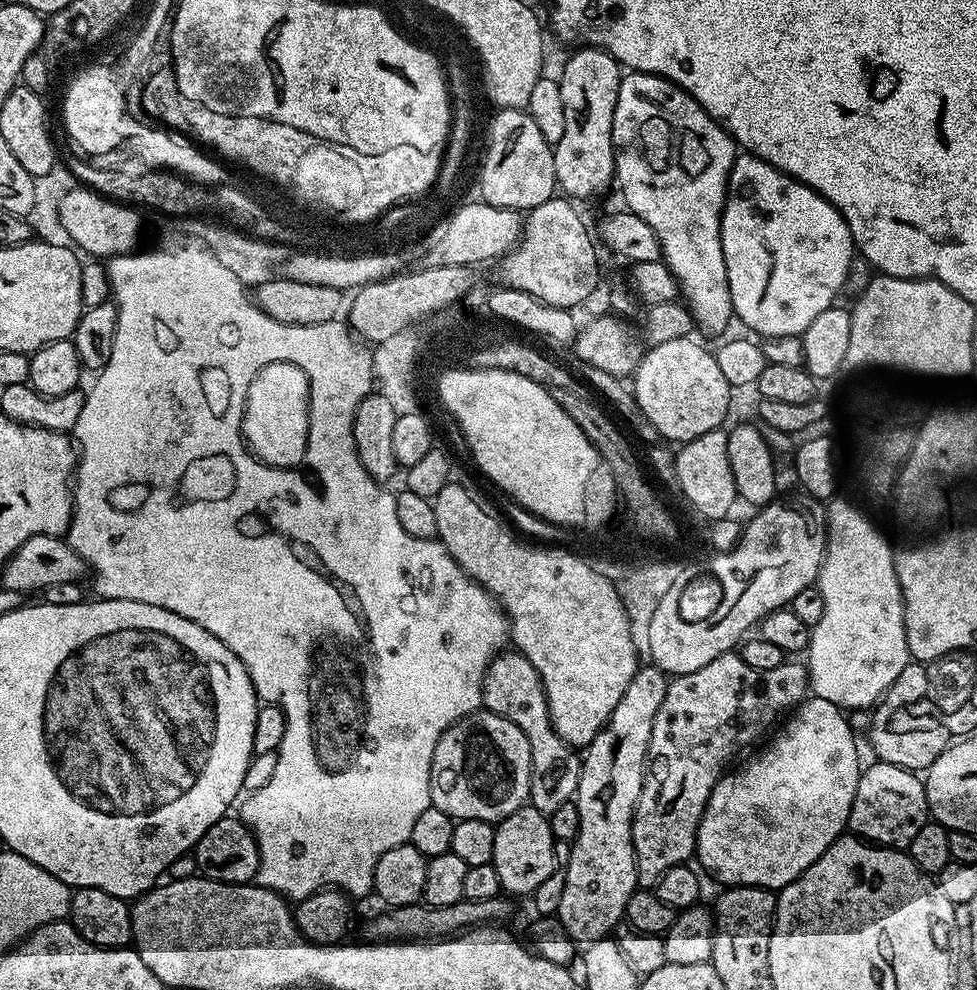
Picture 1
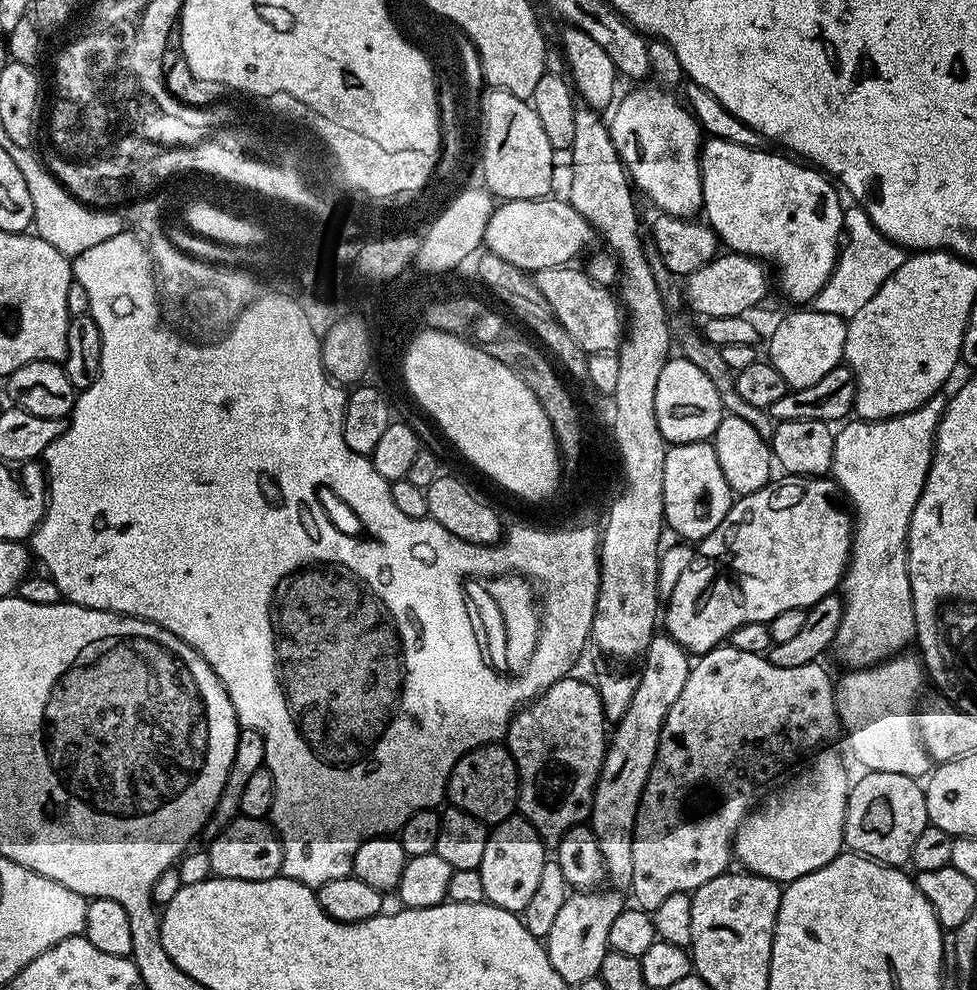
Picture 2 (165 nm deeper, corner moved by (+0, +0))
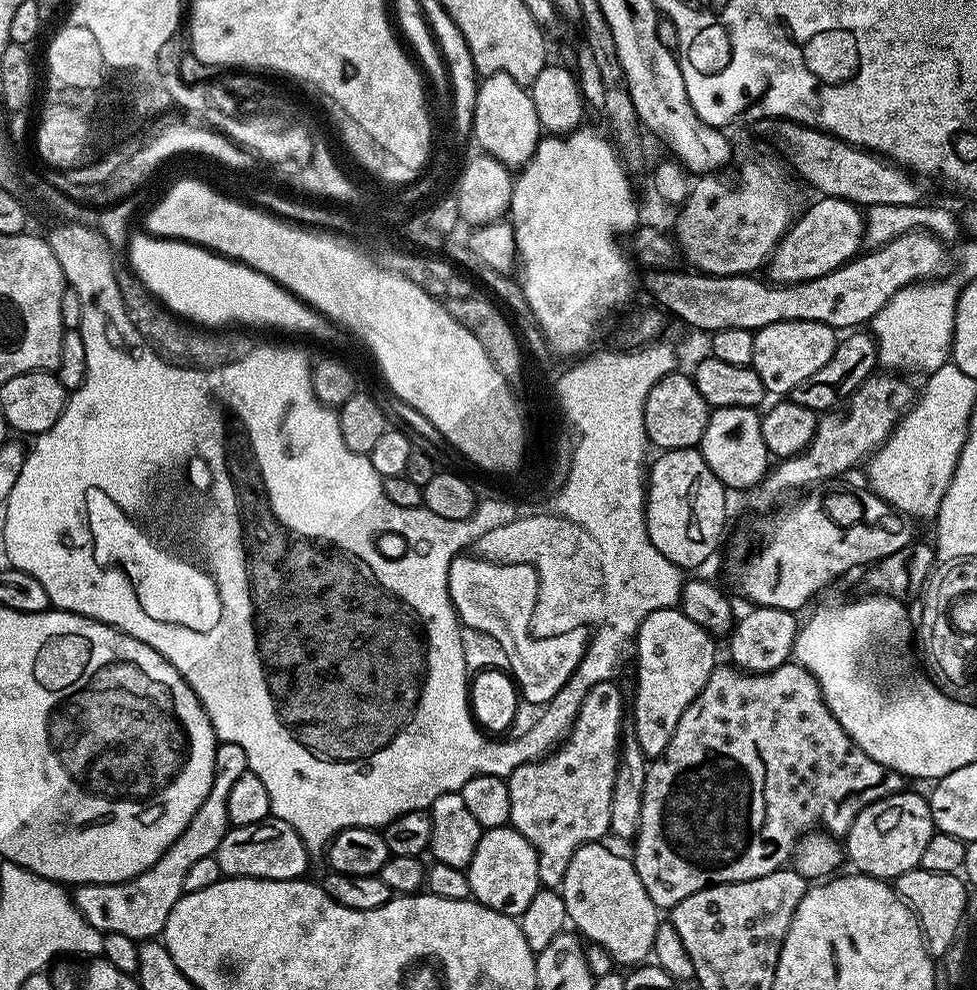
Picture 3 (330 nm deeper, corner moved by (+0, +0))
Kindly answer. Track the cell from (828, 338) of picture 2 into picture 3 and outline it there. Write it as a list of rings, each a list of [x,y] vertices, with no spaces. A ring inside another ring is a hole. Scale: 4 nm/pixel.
[[[783,320],[774,322],[765,328],[758,328],[754,333],[754,358],[751,367],[762,378],[762,386],[765,393],[776,395],[776,398],[787,397],[805,378],[810,378],[810,374],[815,374],[817,370],[822,370],[826,362],[834,354],[838,343],[837,329],[826,326],[822,322],[802,322],[801,320]]]

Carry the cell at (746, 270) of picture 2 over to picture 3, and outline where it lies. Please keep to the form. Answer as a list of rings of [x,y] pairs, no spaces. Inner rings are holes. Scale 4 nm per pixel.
[[[820,196],[797,215],[792,227],[778,242],[766,265],[767,279],[773,284],[797,284],[822,278],[822,274],[844,267],[861,251],[864,243],[865,213],[842,198]]]

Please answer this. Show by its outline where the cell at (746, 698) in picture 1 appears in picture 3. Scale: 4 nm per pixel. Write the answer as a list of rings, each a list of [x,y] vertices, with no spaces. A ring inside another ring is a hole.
[[[789,662],[769,672],[742,672],[735,666],[727,667],[717,666],[712,671],[698,698],[694,698],[694,702],[686,706],[686,714],[678,718],[678,730],[674,730],[670,746],[666,746],[663,754],[655,757],[648,765],[640,825],[634,841],[636,849],[630,852],[630,859],[638,870],[638,878],[642,878],[642,886],[646,886],[646,894],[650,894],[650,902],[654,902],[654,906],[661,910],[670,910],[675,904],[682,902],[682,898],[690,898],[690,894],[698,894],[698,890],[715,884],[746,882],[776,872],[793,859],[797,841],[813,830],[821,828],[835,838],[847,837],[850,826],[854,826],[854,818],[861,810],[875,800],[893,796],[895,792],[905,791],[906,788],[906,777],[901,772],[889,771],[888,780],[884,780],[886,769],[874,762],[874,758],[864,753],[849,738],[846,730],[842,730],[838,718],[834,718],[834,714],[826,706],[818,682],[800,664]]]

